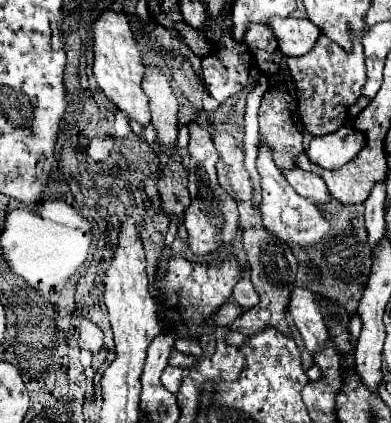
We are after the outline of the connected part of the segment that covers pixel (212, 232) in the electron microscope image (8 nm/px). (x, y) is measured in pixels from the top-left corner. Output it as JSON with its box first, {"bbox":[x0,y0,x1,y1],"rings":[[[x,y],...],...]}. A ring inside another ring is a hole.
{"bbox":[184,123,238,255],"rings":[[[190,123],[190,165],[188,165],[188,191],[192,197],[192,203],[186,211],[184,217],[184,227],[188,231],[188,245],[192,253],[196,255],[206,255],[214,253],[220,247],[226,247],[234,243],[236,231],[238,231],[238,205],[236,199],[232,199],[216,179],[216,161],[218,161],[218,151],[210,139],[208,129],[200,127],[198,123]]]}

